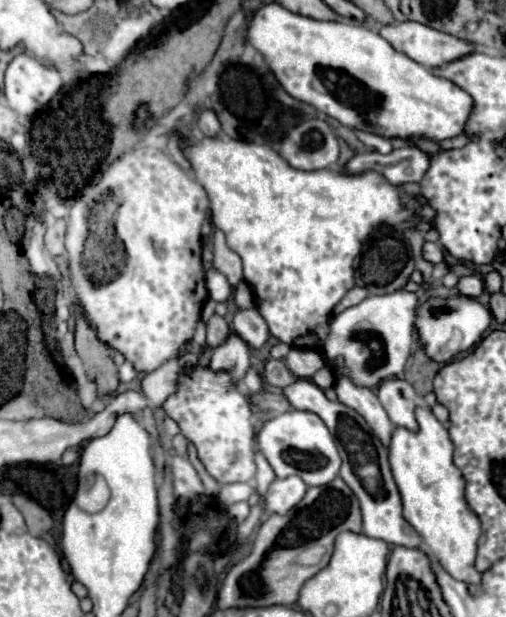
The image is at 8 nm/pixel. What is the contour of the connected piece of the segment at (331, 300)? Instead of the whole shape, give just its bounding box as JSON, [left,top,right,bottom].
[180,136,420,348]

